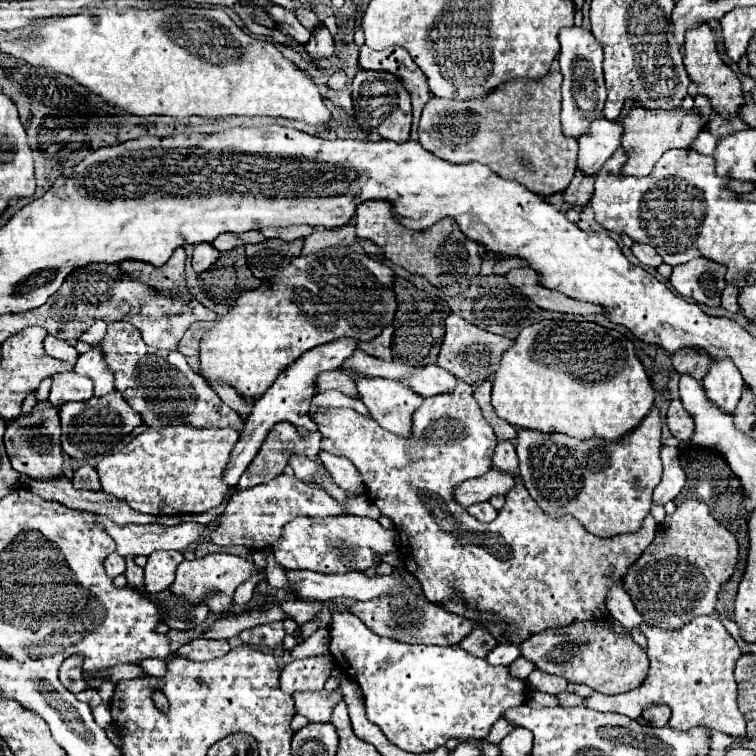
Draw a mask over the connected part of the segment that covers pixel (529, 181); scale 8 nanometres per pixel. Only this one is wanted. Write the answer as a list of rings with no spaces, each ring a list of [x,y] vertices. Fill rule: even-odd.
[[[551,70],[537,82],[501,84],[481,100],[447,100],[431,96],[419,122],[419,144],[451,164],[481,162],[497,176],[515,180],[547,198],[563,192],[577,170],[577,140],[561,132],[561,72]]]

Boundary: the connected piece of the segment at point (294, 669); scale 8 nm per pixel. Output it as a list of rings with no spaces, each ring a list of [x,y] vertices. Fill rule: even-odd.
[[[313,656],[305,660],[293,660],[281,670],[279,686],[285,694],[321,690],[329,678],[331,664],[327,658]]]

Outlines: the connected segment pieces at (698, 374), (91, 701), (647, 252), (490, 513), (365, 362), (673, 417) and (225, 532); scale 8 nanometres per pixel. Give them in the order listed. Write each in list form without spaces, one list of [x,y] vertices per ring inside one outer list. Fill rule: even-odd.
[[[679,350],[679,352],[675,352],[675,356],[671,358],[671,368],[675,370],[675,372],[679,372],[679,374],[689,374],[689,376],[693,376],[695,380],[703,380],[703,376],[705,376],[705,372],[709,370],[709,366],[711,366],[711,360],[709,360],[709,356],[705,354],[697,354],[695,350]]]
[[[87,688],[87,690],[79,692],[77,698],[79,698],[81,702],[89,704],[89,706],[99,706],[99,704],[103,704],[103,702],[101,702],[101,696],[99,696],[99,692],[97,692],[95,688]]]
[[[635,242],[631,250],[633,250],[633,254],[637,256],[637,260],[639,260],[641,264],[645,264],[645,266],[659,268],[659,266],[663,264],[663,260],[661,260],[661,256],[655,252],[655,248],[651,248],[651,246],[647,246],[647,244]]]
[[[479,502],[479,504],[473,504],[467,508],[467,512],[477,518],[479,522],[491,522],[495,516],[497,516],[497,510],[489,504],[489,502]]]
[[[355,350],[353,356],[349,356],[349,360],[345,360],[345,364],[341,368],[353,370],[357,376],[365,376],[365,378],[401,378],[407,372],[417,370],[417,368],[405,366],[401,362],[385,362],[385,360],[373,358],[361,350]]]
[[[673,400],[669,410],[667,410],[667,428],[671,430],[671,434],[683,442],[691,440],[693,436],[693,416],[689,416],[689,412],[683,408],[683,404],[679,400]]]
[[[283,472],[281,476],[269,480],[267,484],[253,486],[249,490],[235,490],[225,506],[225,512],[217,518],[217,526],[211,530],[211,542],[219,546],[229,544],[241,544],[249,550],[265,550],[273,546],[281,538],[281,530],[287,522],[291,522],[297,516],[367,516],[379,520],[381,512],[379,508],[365,496],[349,496],[349,508],[341,508],[329,492],[321,492],[317,484],[303,484],[303,480],[297,480],[293,474]]]

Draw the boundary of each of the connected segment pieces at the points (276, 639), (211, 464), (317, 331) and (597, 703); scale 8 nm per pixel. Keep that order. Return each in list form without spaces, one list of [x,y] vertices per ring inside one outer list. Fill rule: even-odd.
[[[283,622],[261,624],[261,626],[257,626],[257,628],[243,630],[243,632],[239,634],[239,638],[241,638],[245,644],[251,644],[251,646],[269,646],[269,648],[275,648],[275,646],[283,644],[283,636],[285,636]]]
[[[149,428],[97,464],[103,492],[125,500],[131,508],[143,514],[153,516],[209,512],[217,508],[229,492],[223,482],[223,470],[237,440],[239,432],[233,428]]]
[[[349,246],[325,248],[309,256],[299,256],[277,278],[265,280],[261,288],[243,292],[229,314],[205,332],[201,340],[201,376],[207,380],[223,380],[251,398],[263,396],[273,380],[303,352],[345,336],[357,342],[369,342],[379,336],[381,330],[393,322],[397,312],[393,282],[395,272],[387,264]]]
[[[613,584],[607,596],[607,608],[621,626],[627,630],[641,628],[643,636],[647,638],[647,656],[649,656],[649,672],[645,682],[625,694],[617,696],[603,696],[591,692],[585,698],[587,708],[597,712],[619,712],[637,720],[643,708],[653,704],[669,704],[671,720],[669,726],[675,730],[689,730],[693,726],[705,726],[711,730],[719,730],[731,736],[745,734],[745,718],[737,708],[737,682],[733,676],[735,662],[741,656],[741,650],[733,636],[725,630],[719,618],[715,616],[697,616],[687,626],[679,630],[661,630],[649,628],[639,622],[639,612],[635,610],[629,594],[623,590],[621,584]]]

